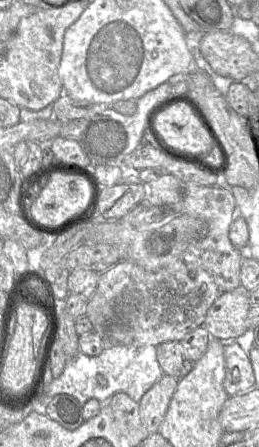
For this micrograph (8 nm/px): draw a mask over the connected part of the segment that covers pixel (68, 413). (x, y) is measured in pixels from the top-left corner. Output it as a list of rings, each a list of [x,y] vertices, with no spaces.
[[[58,394],[47,404],[45,414],[67,430],[73,431],[85,422],[82,411],[84,403],[70,394]]]

